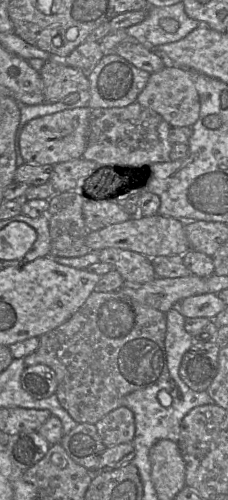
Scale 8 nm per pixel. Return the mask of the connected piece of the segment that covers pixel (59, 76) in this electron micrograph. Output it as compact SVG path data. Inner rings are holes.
M51 57L40 70L44 103L63 102L71 93L89 91L88 72L67 65L64 59Z

